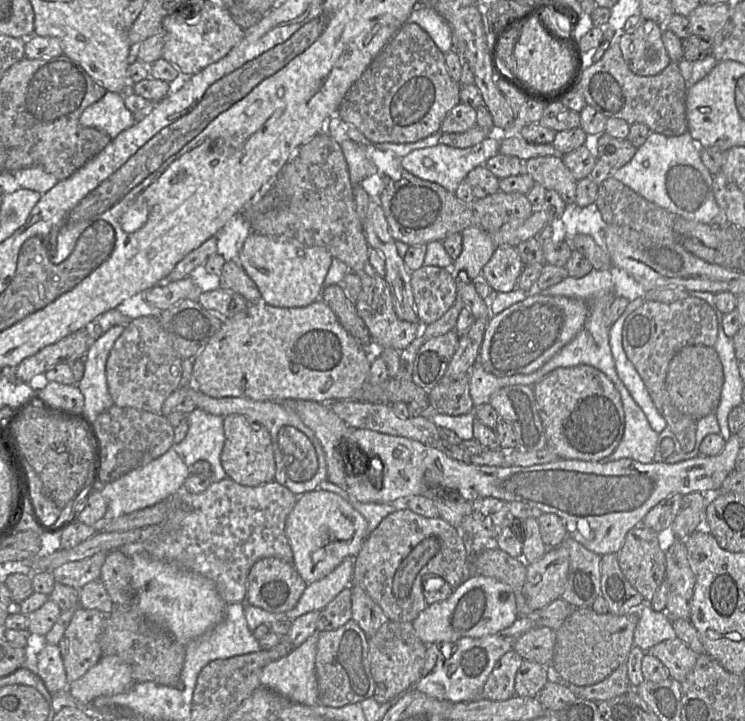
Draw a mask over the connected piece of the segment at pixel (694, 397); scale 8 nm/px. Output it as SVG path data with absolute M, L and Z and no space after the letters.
M690 345L681 349L669 363L665 384L671 403L681 413L695 420L715 413L724 384L723 366L715 348Z

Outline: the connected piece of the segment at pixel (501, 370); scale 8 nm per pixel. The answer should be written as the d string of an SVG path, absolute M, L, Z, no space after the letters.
M542 293L530 295L503 312L490 316L478 363L486 372L497 377L531 374L579 333L588 311L588 304L579 299Z

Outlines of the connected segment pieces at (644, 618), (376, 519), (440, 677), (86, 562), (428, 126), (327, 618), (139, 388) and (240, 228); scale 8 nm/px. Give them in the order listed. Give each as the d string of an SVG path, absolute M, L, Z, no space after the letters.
M648 603L643 604L634 630L634 645L647 652L660 642L675 639L677 635L671 622L665 612L654 611Z
M320 483L318 489L334 492L348 501L353 508L366 519L368 534L372 532L387 515L394 511L408 508L404 502L364 503L349 496L346 490L331 484Z
M520 616L510 627L495 634L479 638L463 637L455 643L438 644L438 656L434 668L423 676L413 689L442 701L463 702L481 699L483 686L497 661L513 650L520 636L536 627L535 622L528 616Z
M99 552L89 558L67 562L51 571L55 582L80 590L100 578L101 567L109 552Z
M406 22L372 60L362 75L351 85L341 104L339 105L337 112L343 121L353 124L373 142L414 143L440 130L441 124L447 113L461 102L460 87L460 83L454 81L449 75L445 61L445 54L437 47L432 38L418 24L414 22Z
M346 587L320 610L317 621L317 631L338 629L352 619L351 596L351 587Z
M157 316L140 317L125 326L106 360L106 380L114 405L161 414L164 401L182 385L182 359L175 352L171 338Z
M245 206L215 234L217 253L225 262L237 260L245 239L252 233L248 220L242 215L244 208Z

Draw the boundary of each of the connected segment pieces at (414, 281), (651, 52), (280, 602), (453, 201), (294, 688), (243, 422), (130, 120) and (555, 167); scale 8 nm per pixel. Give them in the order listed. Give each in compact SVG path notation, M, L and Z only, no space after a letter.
M423 265L411 272L411 286L418 322L434 323L454 304L457 285L449 269Z
M645 20L620 38L622 56L629 69L639 76L653 76L663 71L671 62L662 41L663 26Z
M276 557L263 558L248 574L246 603L283 613L294 608L306 586L292 563Z
M402 169L399 180L383 176L383 182L381 207L389 224L389 232L396 241L409 246L426 245L432 241L443 241L451 234L461 233L465 228L476 225L471 205L459 200L438 183L423 180L405 169Z
M315 633L287 656L267 664L260 674L262 686L300 704L319 703L315 670L317 642Z
M241 414L223 418L225 444L221 453L221 465L227 478L243 486L259 486L275 479L276 462L269 432L264 426Z
M106 91L99 101L82 112L79 122L84 127L103 130L112 140L134 125L135 120L131 111L125 106L123 96Z
M561 155L530 158L525 161L525 172L546 190L556 191L567 205L575 204L577 180L563 163Z

